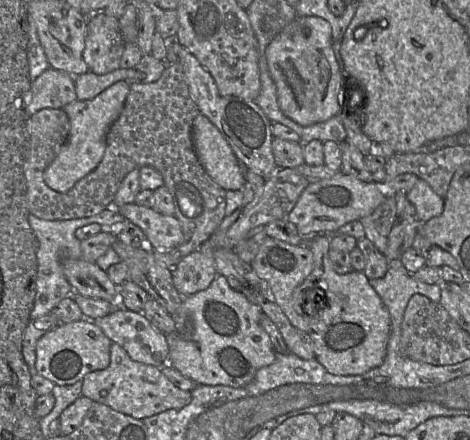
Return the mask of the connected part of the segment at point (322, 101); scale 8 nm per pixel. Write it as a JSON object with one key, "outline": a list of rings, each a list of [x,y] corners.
{"outline":[[[317,16],[298,17],[285,26],[266,47],[268,70],[276,89],[278,104],[284,115],[302,126],[324,122],[339,112],[339,95],[343,91],[343,71],[336,60],[332,28]]]}

